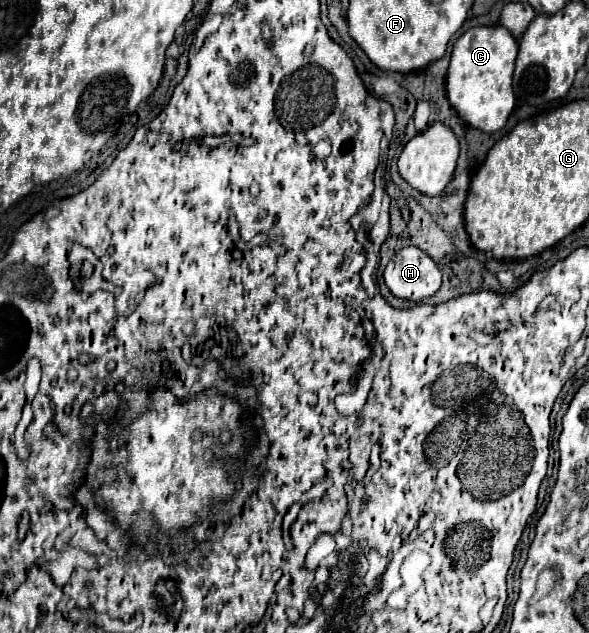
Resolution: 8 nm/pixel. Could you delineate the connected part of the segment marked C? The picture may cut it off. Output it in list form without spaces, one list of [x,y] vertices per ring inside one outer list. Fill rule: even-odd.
[[[502,26],[470,28],[454,42],[446,78],[446,94],[454,112],[466,124],[482,132],[496,132],[506,124],[514,108],[512,72],[516,54],[518,44]]]

